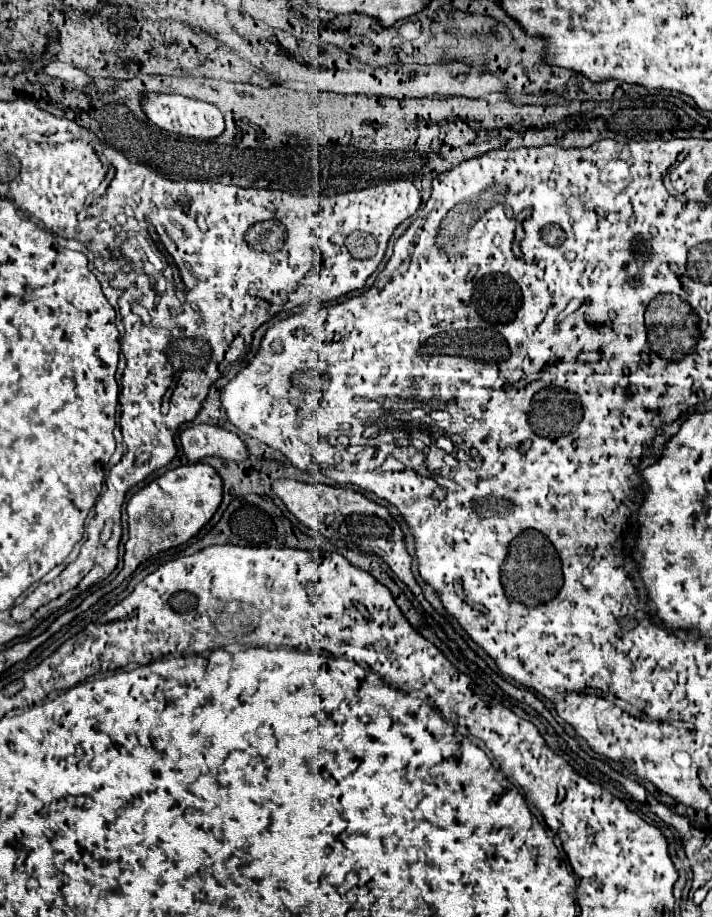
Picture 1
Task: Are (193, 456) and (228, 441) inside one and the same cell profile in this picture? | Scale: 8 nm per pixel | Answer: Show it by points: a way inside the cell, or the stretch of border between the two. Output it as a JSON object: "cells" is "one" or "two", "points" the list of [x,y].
{"cells":"one","points":[[211,448]]}

